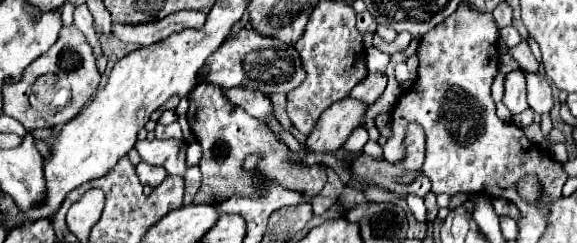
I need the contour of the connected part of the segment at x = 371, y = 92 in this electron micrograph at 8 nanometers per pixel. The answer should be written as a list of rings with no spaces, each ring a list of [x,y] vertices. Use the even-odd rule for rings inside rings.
[[[370,73],[362,83],[358,83],[352,91],[350,91],[350,97],[356,97],[360,101],[366,101],[368,105],[372,105],[386,89],[386,83],[388,83],[388,77],[386,73]]]

